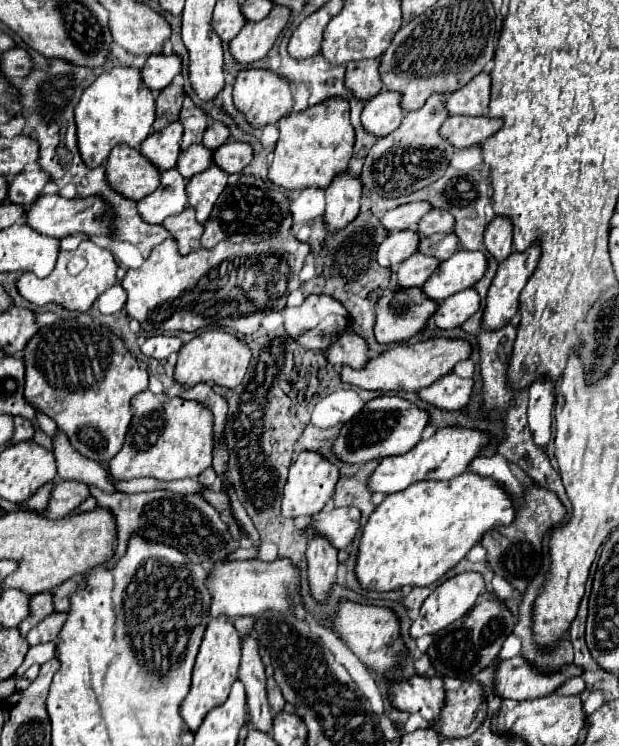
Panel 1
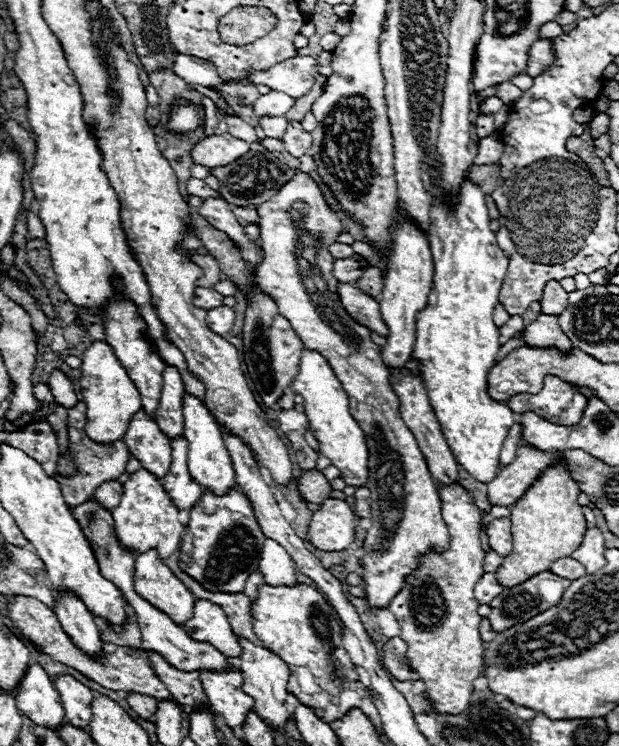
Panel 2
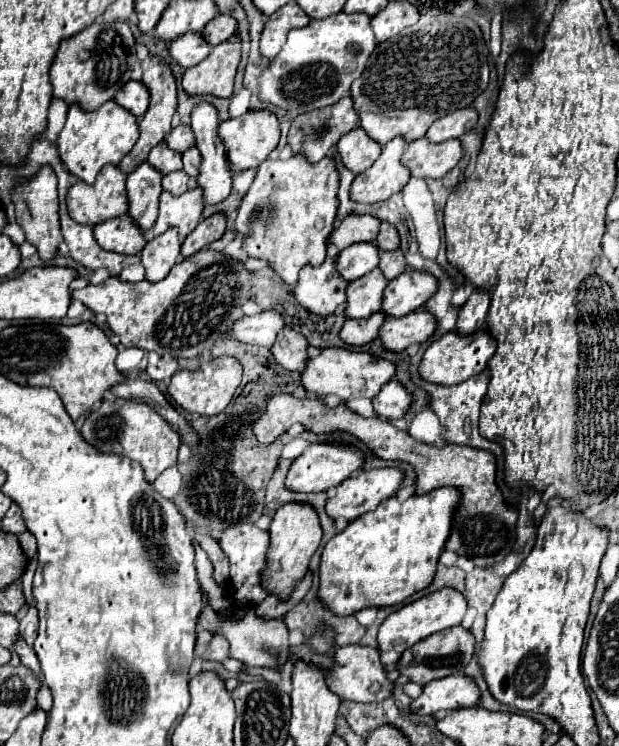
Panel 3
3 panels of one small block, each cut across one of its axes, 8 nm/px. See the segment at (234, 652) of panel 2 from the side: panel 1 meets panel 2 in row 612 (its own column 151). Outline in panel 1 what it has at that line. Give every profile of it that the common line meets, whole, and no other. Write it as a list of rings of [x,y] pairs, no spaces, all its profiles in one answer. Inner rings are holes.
[[[166,170],[160,176],[160,186],[138,202],[138,214],[148,224],[162,224],[168,216],[176,216],[186,208],[186,180],[180,172]]]

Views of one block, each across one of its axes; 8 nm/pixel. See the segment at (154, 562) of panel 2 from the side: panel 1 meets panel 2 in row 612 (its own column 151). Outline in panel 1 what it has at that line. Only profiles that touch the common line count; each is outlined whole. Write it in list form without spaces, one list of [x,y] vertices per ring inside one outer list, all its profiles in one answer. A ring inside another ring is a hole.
[[[116,146],[106,162],[106,182],[128,200],[142,200],[158,188],[160,172],[130,146]]]

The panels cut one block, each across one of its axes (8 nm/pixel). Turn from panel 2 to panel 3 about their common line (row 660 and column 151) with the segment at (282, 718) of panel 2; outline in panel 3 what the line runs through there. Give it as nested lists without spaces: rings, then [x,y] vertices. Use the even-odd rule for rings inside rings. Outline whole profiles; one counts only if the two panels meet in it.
[[[166,230],[164,234],[146,242],[144,250],[140,252],[142,266],[146,268],[148,282],[160,282],[168,276],[170,268],[176,264],[180,256],[180,240],[178,230]]]

